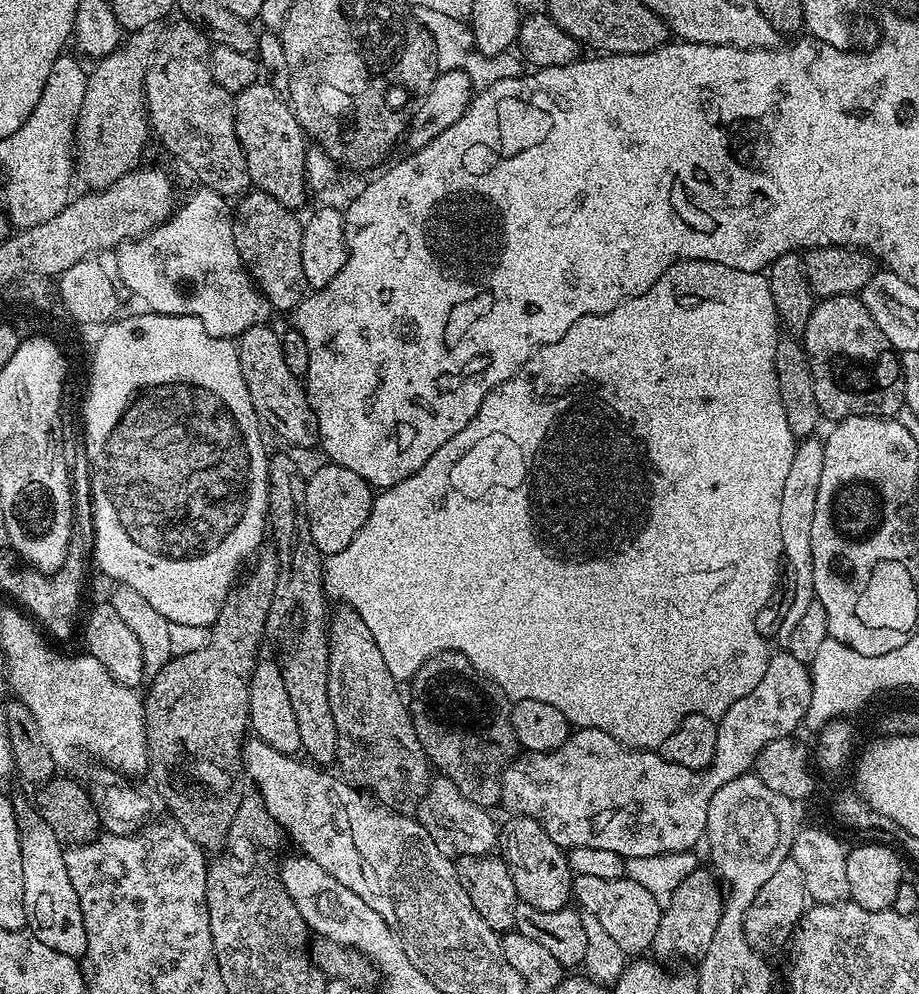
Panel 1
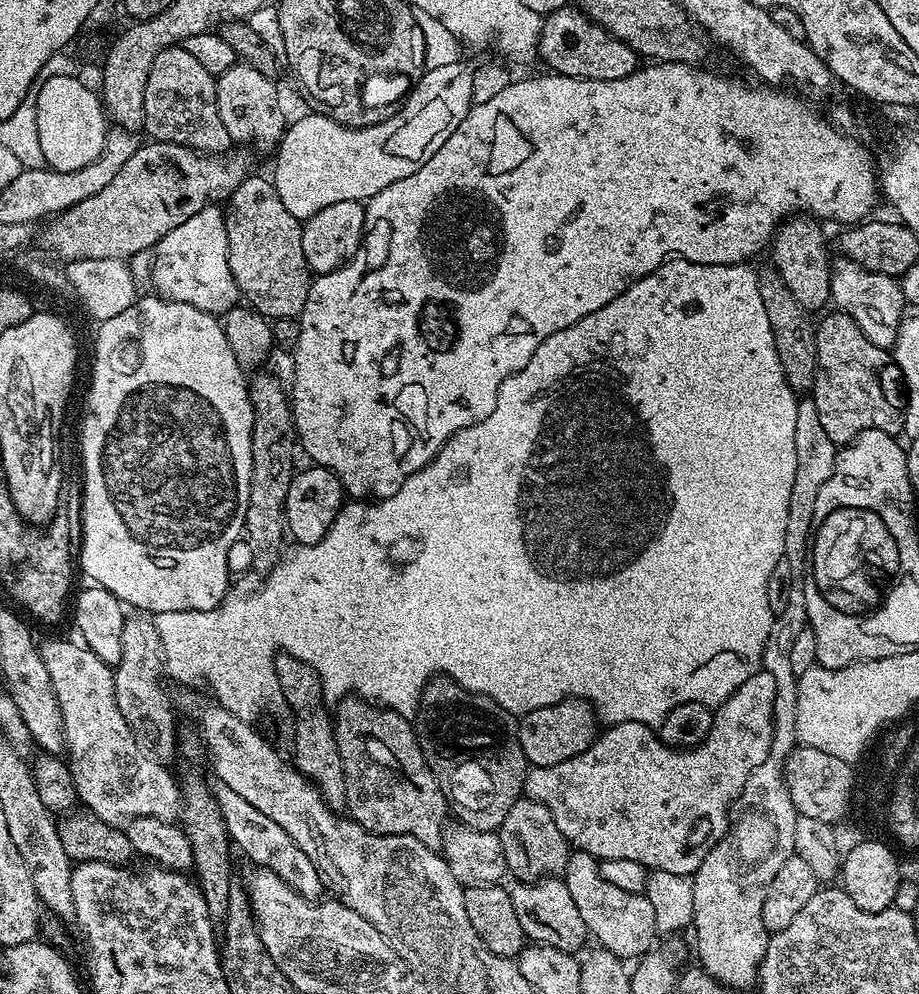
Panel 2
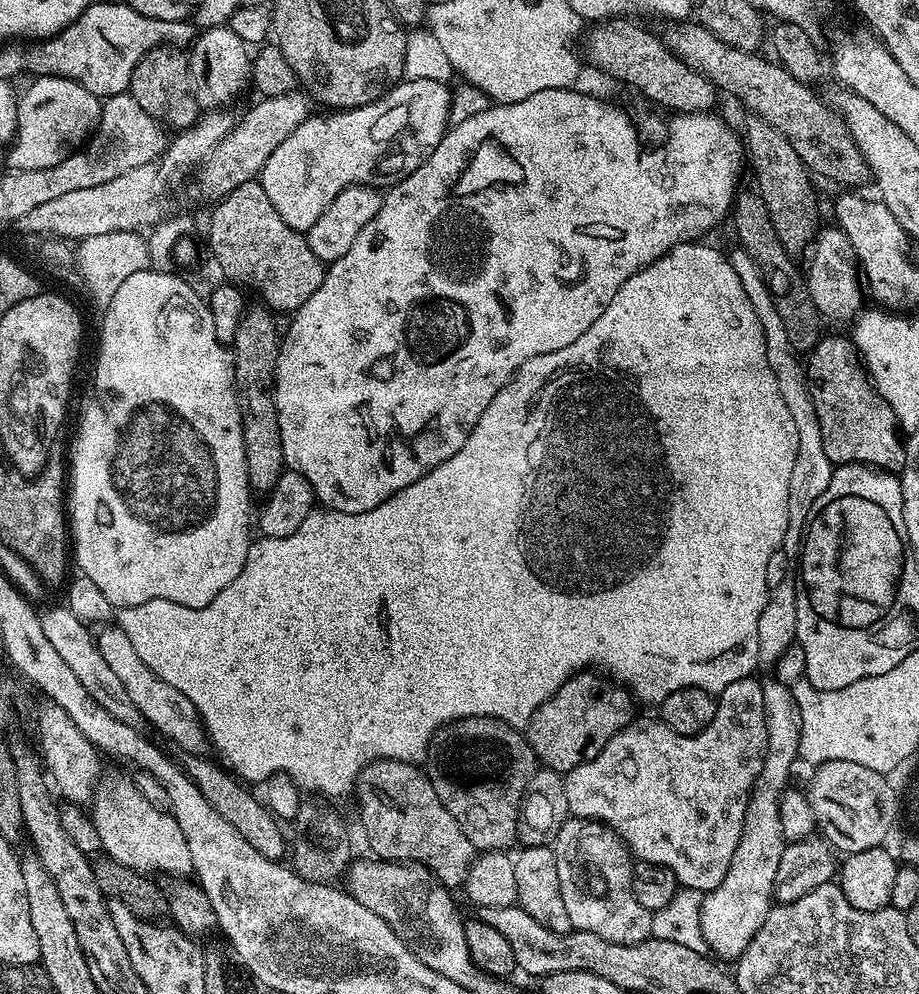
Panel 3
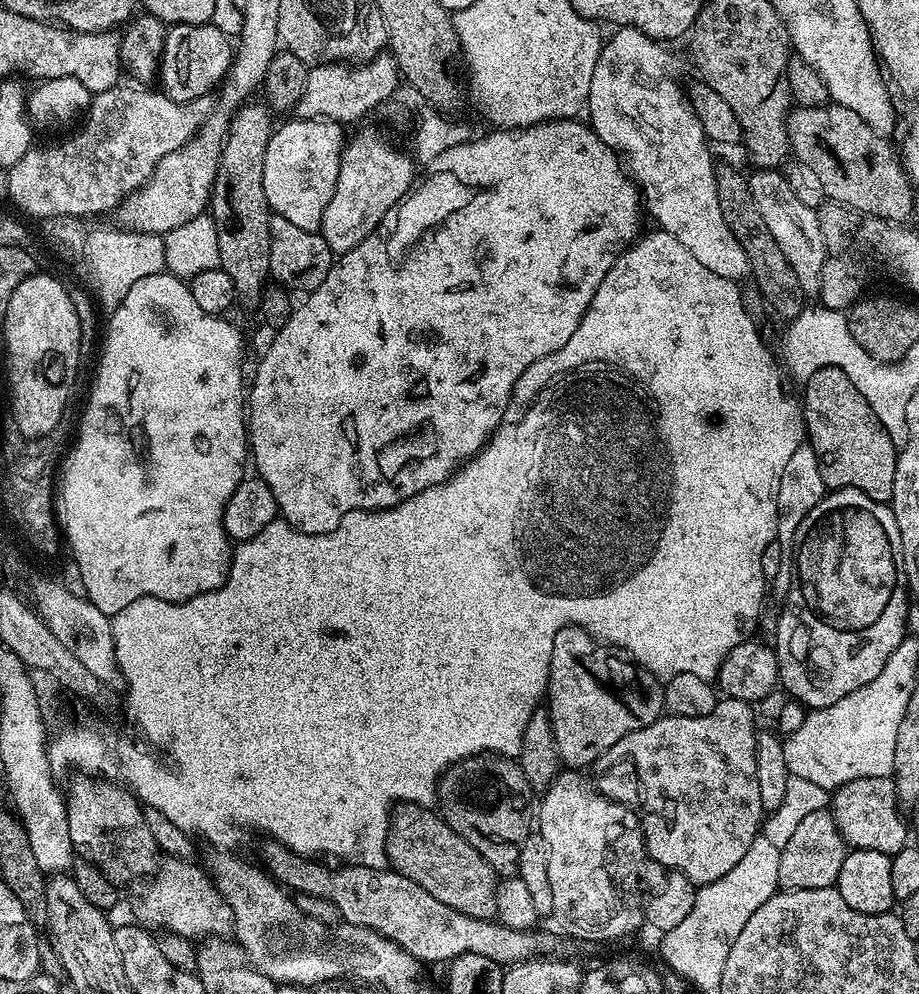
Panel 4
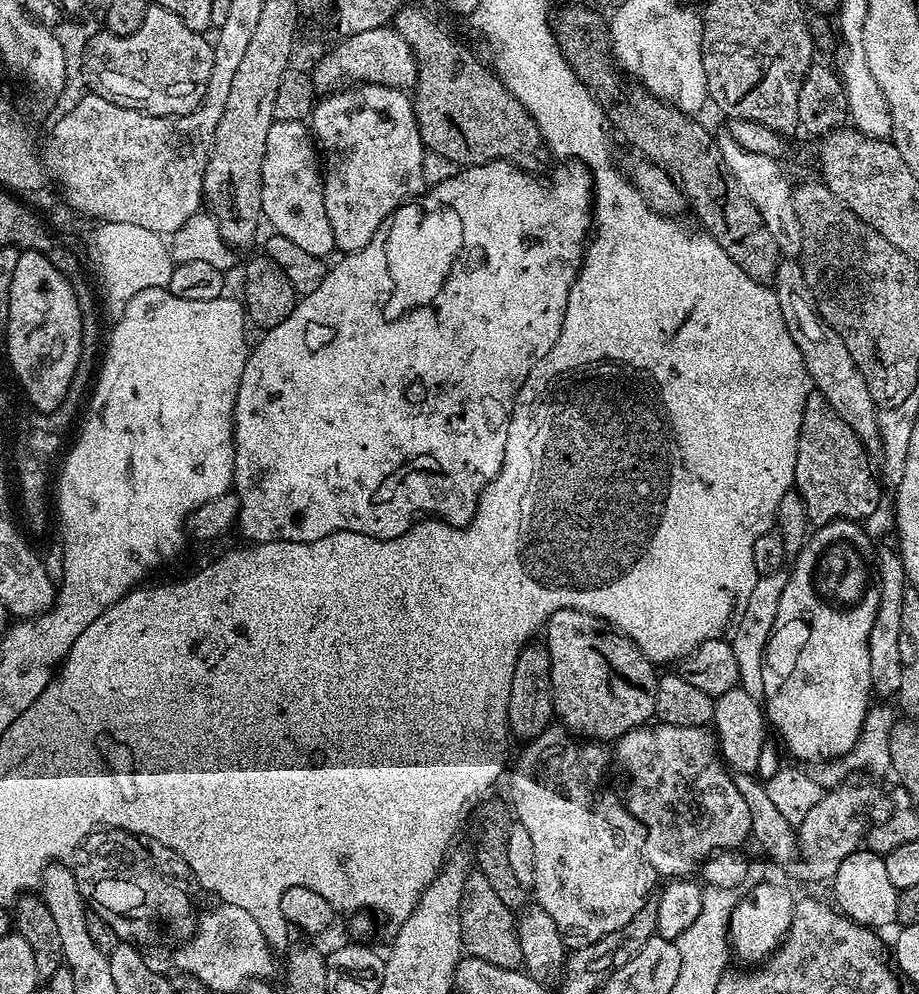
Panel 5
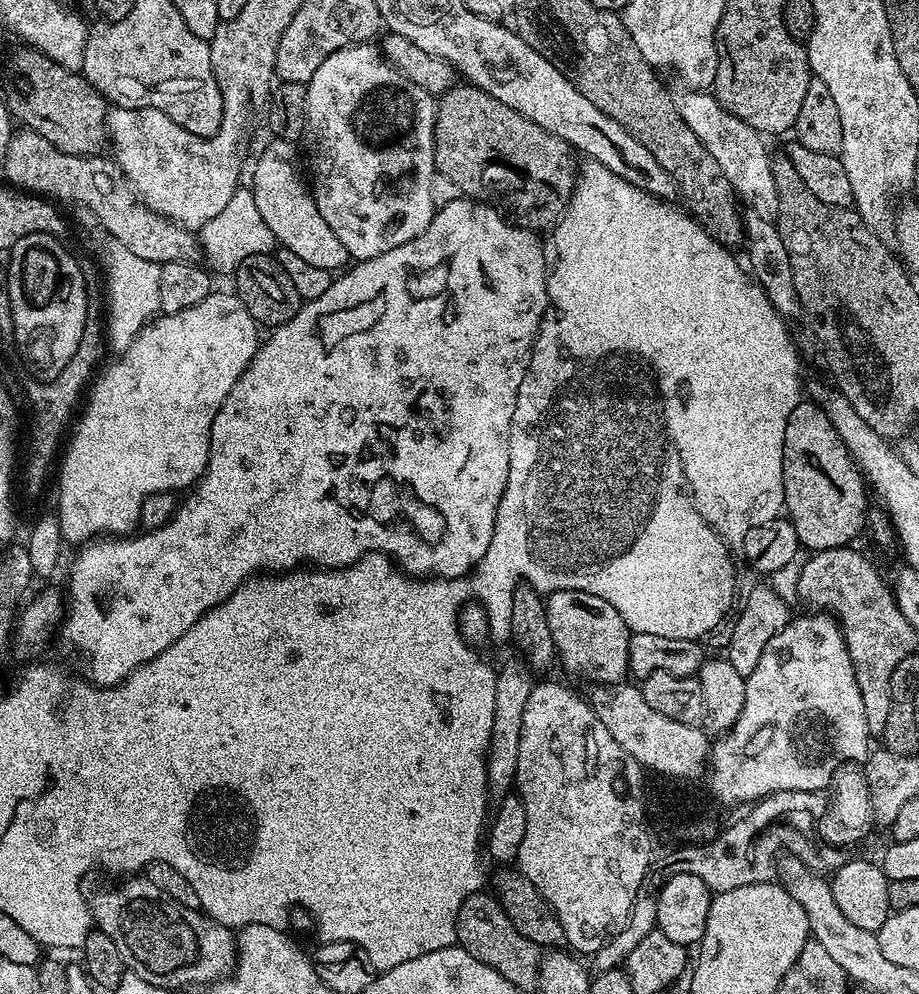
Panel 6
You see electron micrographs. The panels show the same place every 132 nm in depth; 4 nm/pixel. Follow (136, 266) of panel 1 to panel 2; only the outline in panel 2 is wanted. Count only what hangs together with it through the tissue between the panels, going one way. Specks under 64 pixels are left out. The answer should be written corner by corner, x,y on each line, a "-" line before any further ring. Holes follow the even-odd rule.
209,202
194,218
186,218
182,226
174,226
157,242
151,256
155,295
186,302
203,312
219,313
220,276
228,276
228,243
224,213
215,203

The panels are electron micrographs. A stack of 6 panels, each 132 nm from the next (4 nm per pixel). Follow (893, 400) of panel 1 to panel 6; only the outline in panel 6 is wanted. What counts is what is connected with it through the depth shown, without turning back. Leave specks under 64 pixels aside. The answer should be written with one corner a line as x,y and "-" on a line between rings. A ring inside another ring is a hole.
804,398
798,406
794,406
794,414
786,422
786,438
784,439
784,508
786,518
794,526
801,545
809,553
842,548
853,543
852,539
866,528
866,513
869,511
869,489
860,474
860,469
846,450
842,438
838,438
838,430
826,418
826,414
811,399

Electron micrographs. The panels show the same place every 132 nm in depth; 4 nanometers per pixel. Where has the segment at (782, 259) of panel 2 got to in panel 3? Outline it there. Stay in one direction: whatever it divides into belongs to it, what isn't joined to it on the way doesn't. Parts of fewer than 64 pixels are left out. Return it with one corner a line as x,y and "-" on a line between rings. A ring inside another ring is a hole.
759,118
749,121
742,131
742,143
746,149
747,163
752,163
752,172
756,175
755,187
764,199
770,222
774,222
774,230
778,230
782,246
787,252
799,254
803,248
805,251
811,245
821,223
820,212
816,209
816,192
808,181
810,173
804,167
802,158
794,154
794,146
790,146
787,138
774,130
774,126

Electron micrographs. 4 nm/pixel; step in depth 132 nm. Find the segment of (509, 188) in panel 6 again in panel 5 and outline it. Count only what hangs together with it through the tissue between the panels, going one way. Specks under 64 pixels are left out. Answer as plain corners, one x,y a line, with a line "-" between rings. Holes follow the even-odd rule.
401,7
394,17
394,27
406,42
410,42
410,50
416,55
416,86
411,93
414,114
418,122
420,137
425,149
437,152
459,166
488,164
491,160
506,160
515,168
529,174
540,174
550,161
550,153
534,118
506,90
506,86
493,73
491,67
476,61
475,56
462,48
448,33
443,32
420,8

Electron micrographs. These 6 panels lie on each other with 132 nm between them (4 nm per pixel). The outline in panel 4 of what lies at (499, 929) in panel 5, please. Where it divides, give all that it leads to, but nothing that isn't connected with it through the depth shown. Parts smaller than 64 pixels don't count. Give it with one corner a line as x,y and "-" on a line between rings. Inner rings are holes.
400,806
393,811
386,838
388,864
406,878
418,882
450,910
470,918
490,920
496,915
496,871
435,811
424,806

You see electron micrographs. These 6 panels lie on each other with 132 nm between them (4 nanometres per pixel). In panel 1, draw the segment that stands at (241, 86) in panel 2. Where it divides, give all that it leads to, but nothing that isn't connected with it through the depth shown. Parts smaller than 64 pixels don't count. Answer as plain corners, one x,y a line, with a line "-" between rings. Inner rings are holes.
257,82
235,93
234,111
236,133
240,145
244,147
253,185
259,191
270,194
270,198
278,198
282,206
300,210
310,193
304,166
306,133
297,122
289,101
281,93
275,92
271,83

